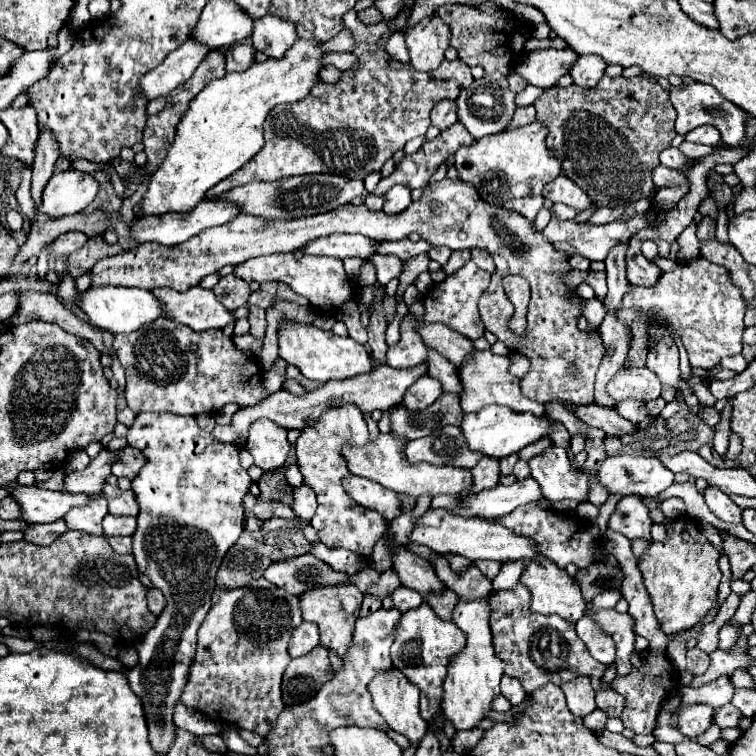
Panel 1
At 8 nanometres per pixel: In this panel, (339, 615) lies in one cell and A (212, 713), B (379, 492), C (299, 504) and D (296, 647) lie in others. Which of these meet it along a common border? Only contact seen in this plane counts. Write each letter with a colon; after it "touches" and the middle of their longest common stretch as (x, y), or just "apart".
A: touches (300, 609)
B: apart
C: apart
D: touches (317, 629)

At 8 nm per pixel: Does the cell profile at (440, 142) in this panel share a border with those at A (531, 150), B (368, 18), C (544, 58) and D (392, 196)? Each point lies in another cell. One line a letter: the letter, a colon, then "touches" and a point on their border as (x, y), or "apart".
A: touches (462, 146)
B: apart
C: apart
D: touches (399, 183)

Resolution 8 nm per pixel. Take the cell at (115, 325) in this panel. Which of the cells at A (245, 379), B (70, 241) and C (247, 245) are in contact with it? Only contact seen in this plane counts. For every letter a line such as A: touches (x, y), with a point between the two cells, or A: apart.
A: touches (139, 327)
B: apart
C: touches (123, 286)

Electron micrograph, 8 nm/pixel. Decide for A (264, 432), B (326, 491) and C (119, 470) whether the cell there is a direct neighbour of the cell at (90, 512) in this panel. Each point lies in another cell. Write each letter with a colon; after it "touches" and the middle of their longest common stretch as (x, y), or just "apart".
A: apart
B: apart
C: apart

